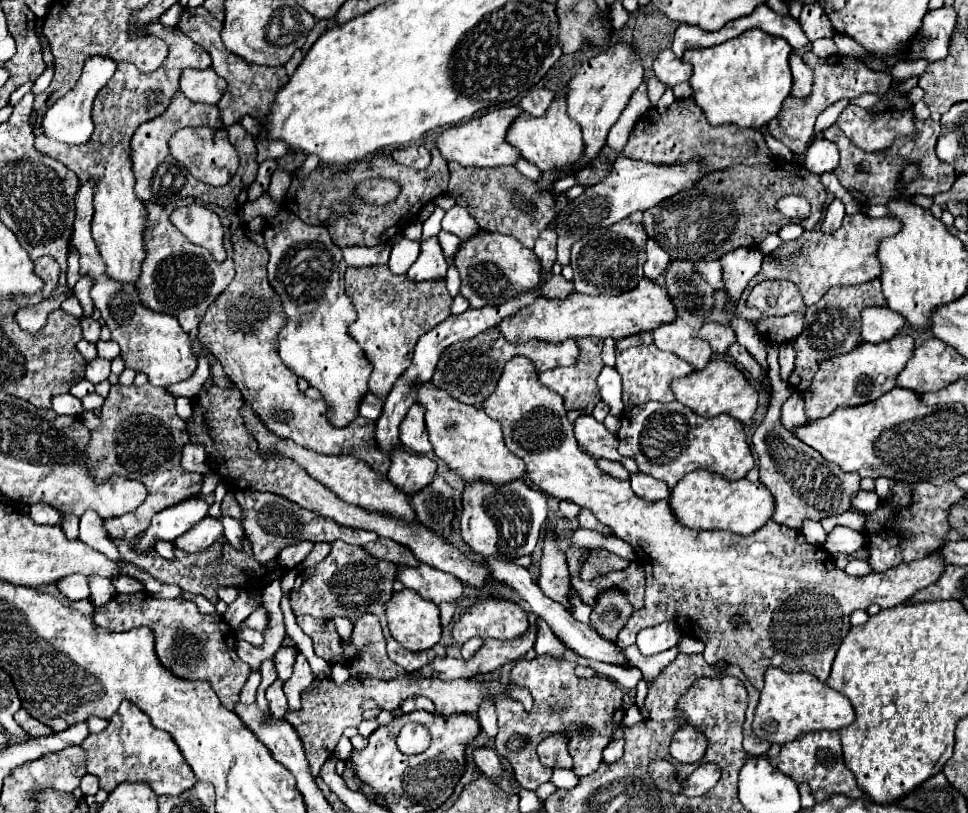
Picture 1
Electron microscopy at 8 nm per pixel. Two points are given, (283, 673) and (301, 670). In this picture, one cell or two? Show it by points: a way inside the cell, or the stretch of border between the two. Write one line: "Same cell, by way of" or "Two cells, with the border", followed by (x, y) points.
Two cells, with the border (281, 646), (294, 646), (295, 649), (298, 650), (296, 661), (293, 667), (293, 673), (291, 677), (284, 682)

